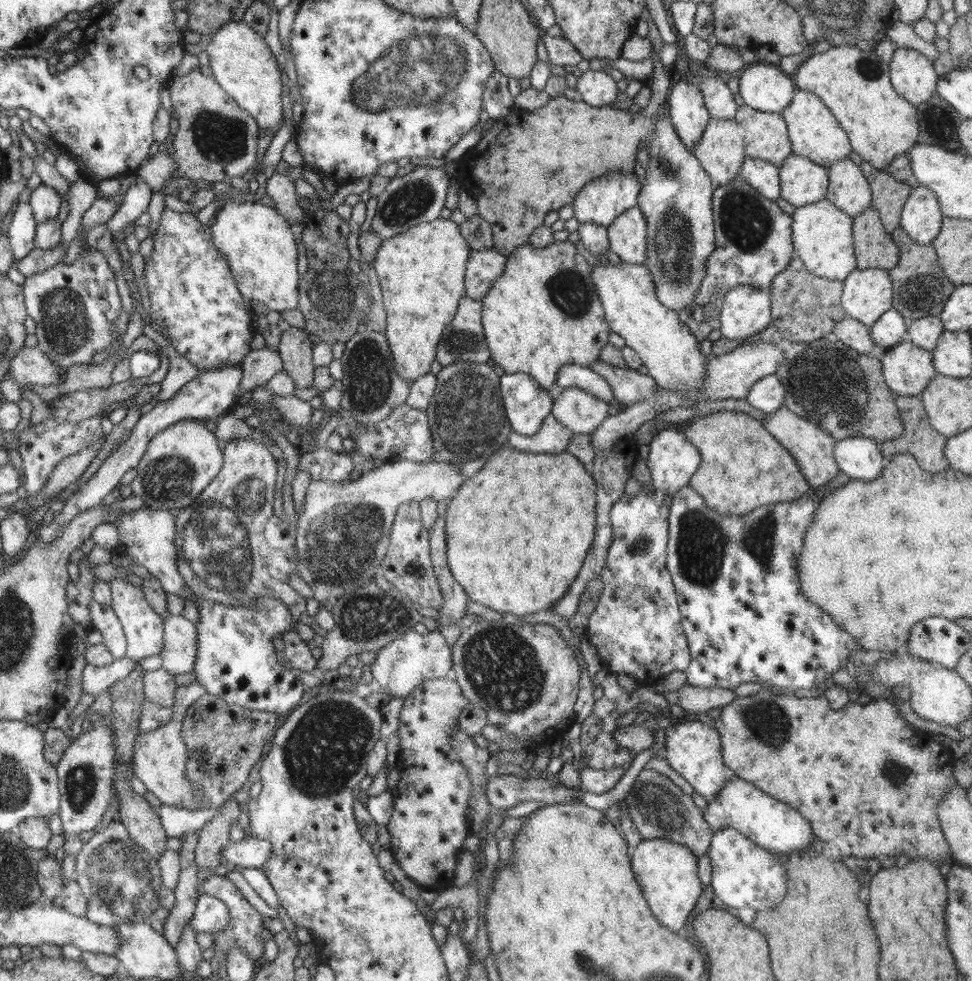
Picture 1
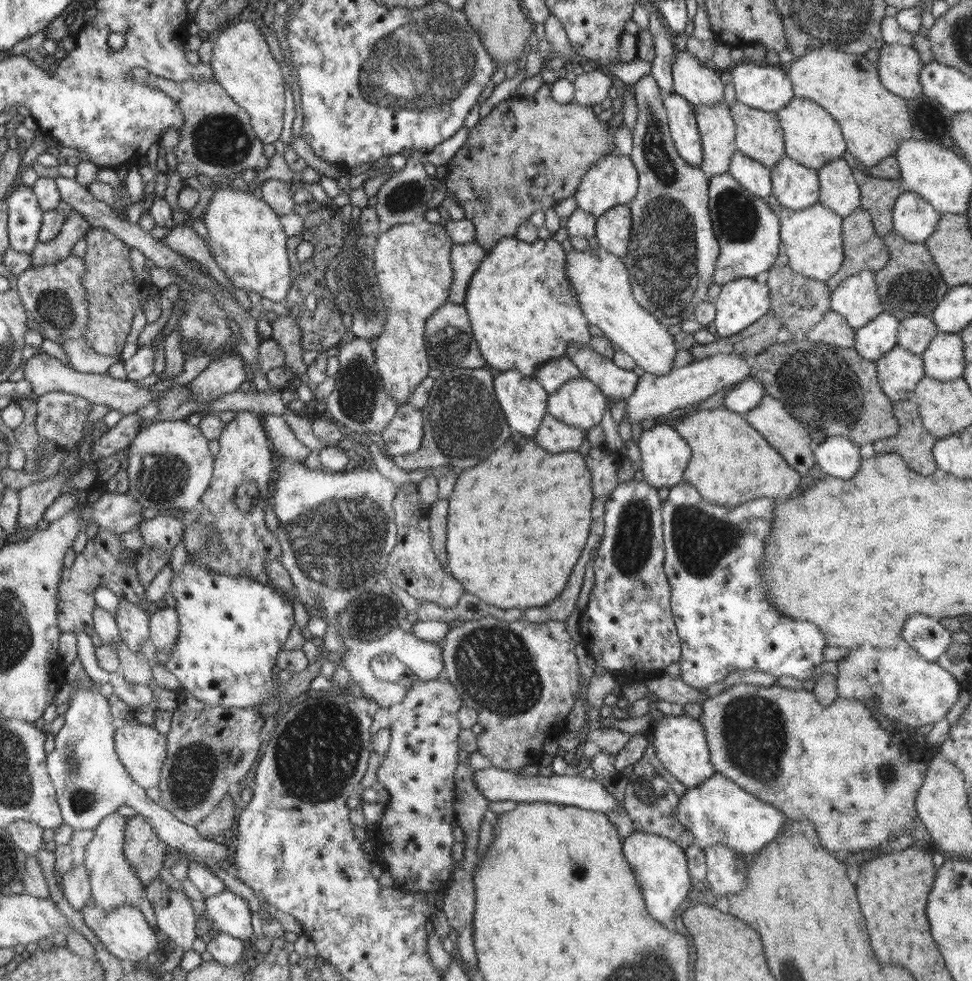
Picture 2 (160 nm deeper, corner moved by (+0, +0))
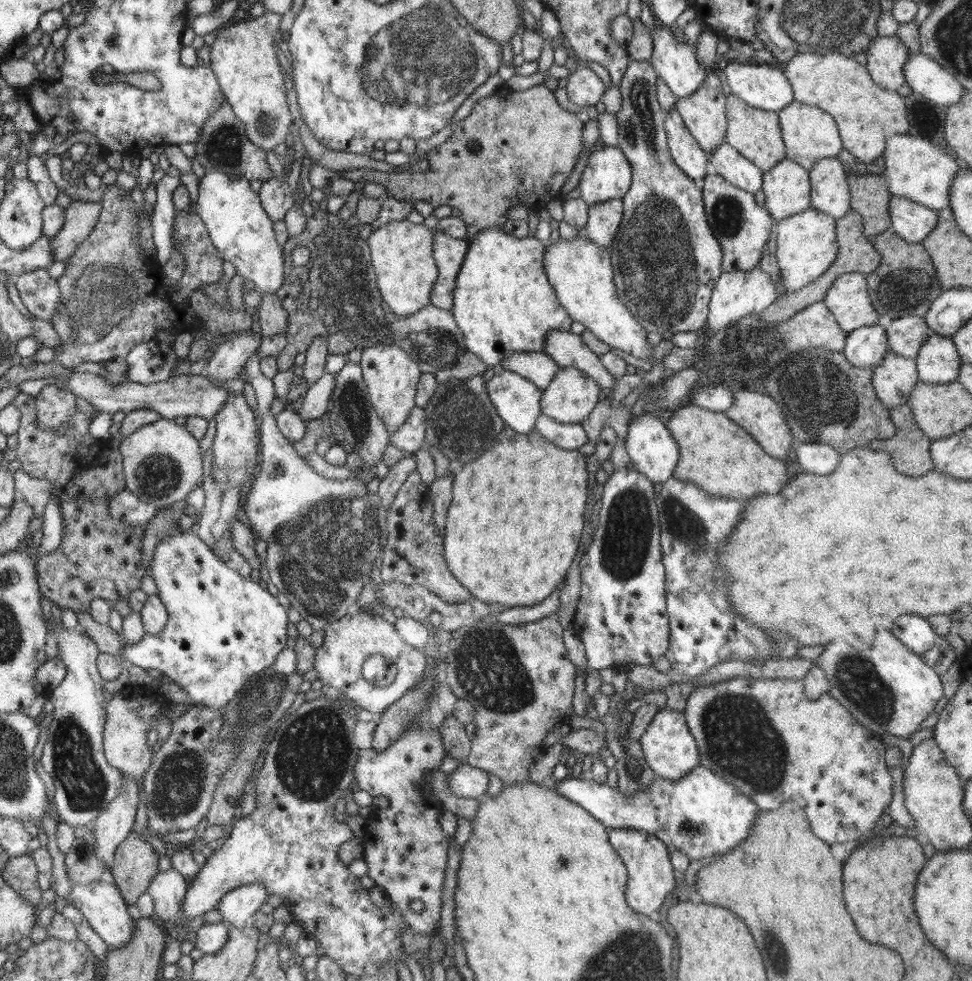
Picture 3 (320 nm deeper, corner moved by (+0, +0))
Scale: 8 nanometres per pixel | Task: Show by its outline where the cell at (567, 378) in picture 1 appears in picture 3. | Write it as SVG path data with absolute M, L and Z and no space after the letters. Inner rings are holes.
M514 352L503 358L499 370L509 370L531 380L539 389L545 389L558 372L559 364L540 352Z

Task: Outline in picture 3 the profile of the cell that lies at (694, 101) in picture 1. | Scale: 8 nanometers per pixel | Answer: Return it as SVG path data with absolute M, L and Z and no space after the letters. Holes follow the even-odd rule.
M672 108L665 118L665 130L669 152L676 166L693 180L698 188L703 188L706 175L707 154L690 135L684 119Z

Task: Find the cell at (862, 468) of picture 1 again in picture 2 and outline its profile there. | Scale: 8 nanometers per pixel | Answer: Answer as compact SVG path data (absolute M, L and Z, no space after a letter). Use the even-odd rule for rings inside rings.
M832 436L814 446L814 456L820 468L834 478L852 478L859 469L861 460L860 445L849 438Z

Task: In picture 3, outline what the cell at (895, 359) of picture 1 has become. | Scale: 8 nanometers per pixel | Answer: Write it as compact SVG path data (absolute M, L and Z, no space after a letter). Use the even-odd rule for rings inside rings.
M889 351L873 368L873 389L889 409L908 404L910 393L919 381L916 359Z

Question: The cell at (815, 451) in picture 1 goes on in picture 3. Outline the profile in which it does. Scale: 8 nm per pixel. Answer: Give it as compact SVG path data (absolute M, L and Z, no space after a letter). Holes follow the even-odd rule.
M735 391L733 403L727 411L723 412L732 422L739 424L748 434L752 435L756 442L770 455L785 462L786 457L792 452L792 434L785 421L784 413L780 406L766 394L760 392Z

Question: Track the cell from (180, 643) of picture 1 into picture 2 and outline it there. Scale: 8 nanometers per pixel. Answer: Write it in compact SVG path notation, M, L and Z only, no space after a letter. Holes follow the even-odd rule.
M160 604L150 615L150 641L156 649L171 653L180 634L176 610Z

